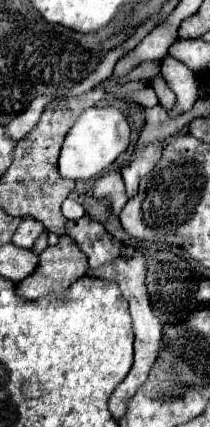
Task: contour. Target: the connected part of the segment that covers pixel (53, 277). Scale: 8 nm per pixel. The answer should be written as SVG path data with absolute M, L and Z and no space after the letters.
M62 236L58 246L48 246L40 254L40 264L30 278L16 284L16 292L24 298L40 298L54 294L64 296L64 290L82 278L88 270L88 256L78 248L78 244Z

